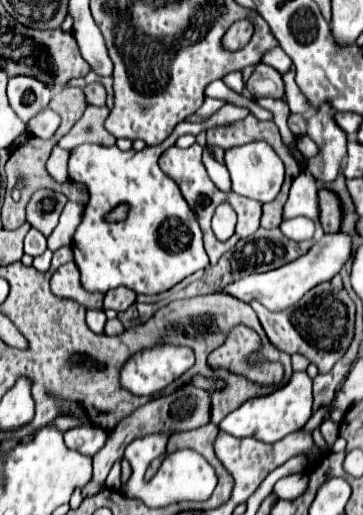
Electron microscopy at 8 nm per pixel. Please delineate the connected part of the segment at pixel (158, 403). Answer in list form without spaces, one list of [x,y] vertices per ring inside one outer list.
[[[181,386],[175,394],[151,400],[149,404],[135,410],[131,416],[127,416],[125,422],[121,422],[113,432],[109,432],[105,448],[101,448],[93,456],[93,480],[81,490],[83,498],[89,498],[93,494],[103,492],[105,478],[107,478],[113,462],[123,458],[123,450],[129,446],[131,440],[147,436],[147,434],[155,434],[155,432],[181,432],[181,430],[193,430],[193,428],[205,426],[209,422],[209,408],[211,408],[211,400],[209,400],[207,392],[197,390],[197,388],[189,388],[189,386]]]

